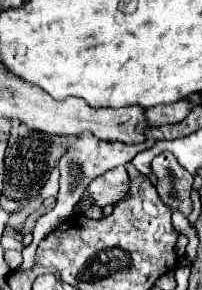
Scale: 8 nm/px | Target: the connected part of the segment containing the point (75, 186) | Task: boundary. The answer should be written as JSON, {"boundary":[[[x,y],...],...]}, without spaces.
{"boundary":[[[92,133],[72,139],[70,145],[68,145],[68,149],[66,149],[66,155],[60,159],[60,191],[56,195],[56,207],[48,215],[40,217],[36,229],[33,230],[32,243],[22,249],[23,263],[20,269],[32,268],[35,265],[35,255],[39,242],[44,239],[46,233],[54,231],[58,225],[62,224],[62,221],[66,221],[72,215],[74,205],[78,203],[78,199],[82,197],[86,185],[92,179],[96,179],[98,175],[104,175],[106,171],[110,171],[110,169],[114,169],[118,165],[130,163],[136,153],[140,153],[144,149],[150,149],[150,147],[154,147],[154,141],[128,145],[128,143],[118,143],[118,141],[100,141]]]}

